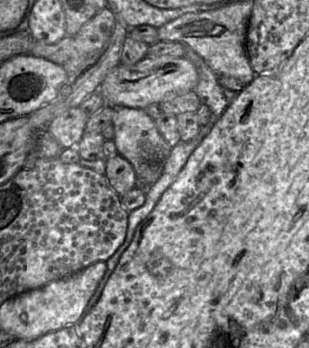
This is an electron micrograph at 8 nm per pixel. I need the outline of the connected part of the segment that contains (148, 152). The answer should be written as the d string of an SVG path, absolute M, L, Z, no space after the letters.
M115 107L112 125L115 130L113 141L118 154L130 162L137 179L142 184L151 187L161 176L164 163L172 148L159 133L154 120L143 109Z

